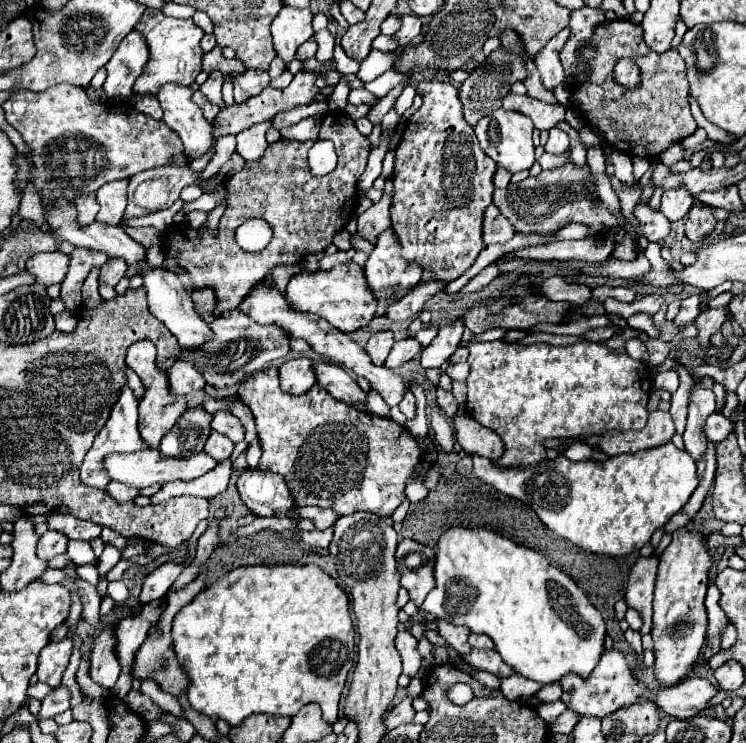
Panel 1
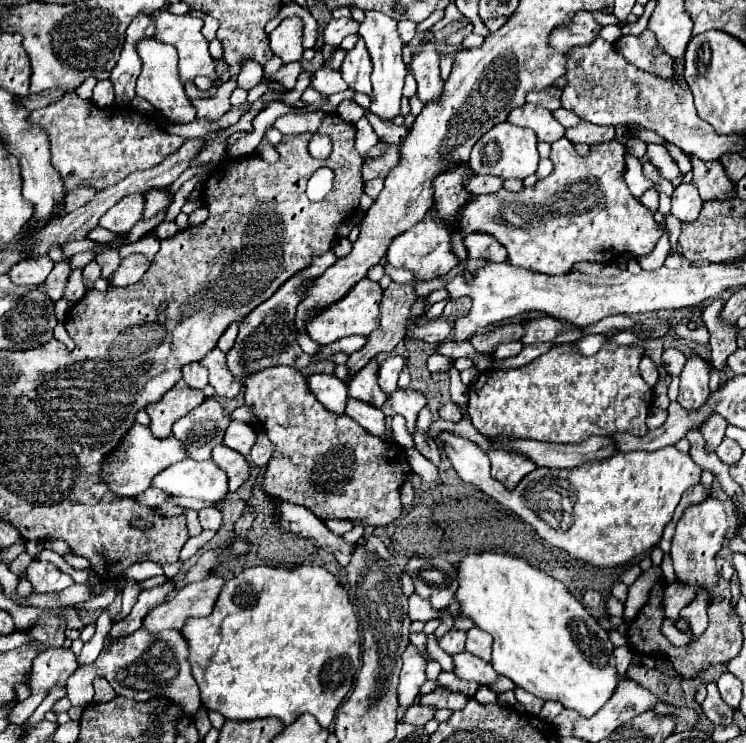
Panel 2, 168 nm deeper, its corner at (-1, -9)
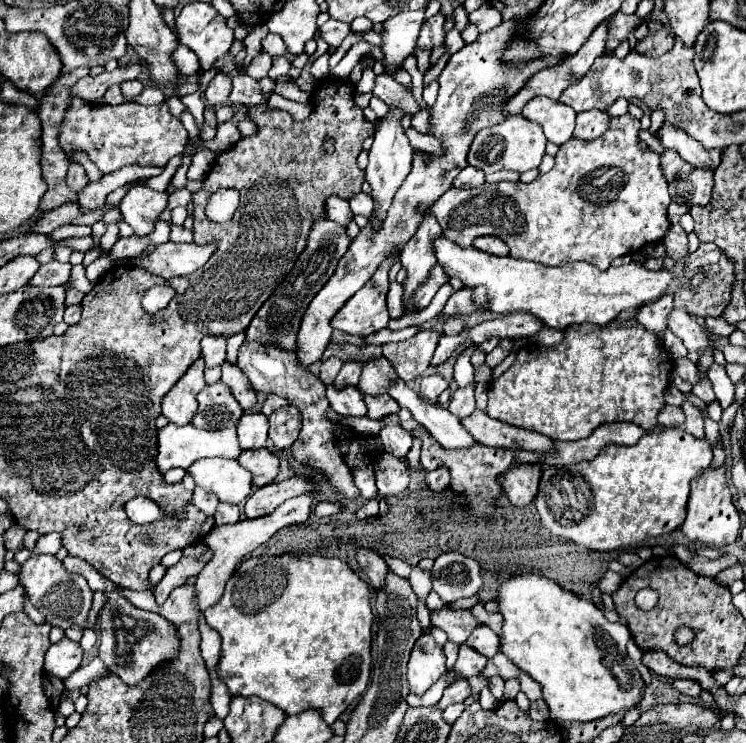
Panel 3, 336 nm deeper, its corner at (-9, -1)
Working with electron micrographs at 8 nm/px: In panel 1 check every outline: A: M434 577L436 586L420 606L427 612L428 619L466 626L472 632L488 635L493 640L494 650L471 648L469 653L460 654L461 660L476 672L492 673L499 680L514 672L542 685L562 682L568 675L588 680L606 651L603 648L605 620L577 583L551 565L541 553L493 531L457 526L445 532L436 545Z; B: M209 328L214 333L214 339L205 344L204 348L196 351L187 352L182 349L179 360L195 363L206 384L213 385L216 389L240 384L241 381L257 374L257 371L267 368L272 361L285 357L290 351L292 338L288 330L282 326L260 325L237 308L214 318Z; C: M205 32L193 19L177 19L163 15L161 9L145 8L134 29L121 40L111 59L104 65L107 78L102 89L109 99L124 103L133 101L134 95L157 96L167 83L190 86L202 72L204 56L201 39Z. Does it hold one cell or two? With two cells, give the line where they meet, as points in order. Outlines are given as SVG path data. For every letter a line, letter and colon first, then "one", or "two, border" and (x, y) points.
A: two, border (494, 650), (500, 654), (502, 659), (514, 671)
B: one
C: two, border (134, 29), (142, 34), (148, 48), (148, 60), (142, 73), (133, 83), (134, 94)

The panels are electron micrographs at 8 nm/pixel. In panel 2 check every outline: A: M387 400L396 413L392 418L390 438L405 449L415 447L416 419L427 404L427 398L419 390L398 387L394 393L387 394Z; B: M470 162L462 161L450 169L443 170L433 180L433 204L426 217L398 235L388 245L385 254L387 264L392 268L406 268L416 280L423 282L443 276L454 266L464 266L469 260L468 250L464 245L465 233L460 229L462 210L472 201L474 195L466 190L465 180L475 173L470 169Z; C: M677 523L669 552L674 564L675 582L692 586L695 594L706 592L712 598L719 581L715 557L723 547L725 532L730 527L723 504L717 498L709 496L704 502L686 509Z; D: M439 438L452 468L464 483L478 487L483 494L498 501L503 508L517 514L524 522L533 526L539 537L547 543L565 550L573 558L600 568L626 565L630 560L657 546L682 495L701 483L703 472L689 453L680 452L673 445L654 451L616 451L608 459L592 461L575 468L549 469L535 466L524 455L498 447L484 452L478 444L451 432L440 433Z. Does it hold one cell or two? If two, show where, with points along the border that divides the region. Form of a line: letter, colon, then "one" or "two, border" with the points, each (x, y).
A: two, border (396, 414), (398, 413), (403, 417), (406, 428), (412, 435)
B: two, border (426, 215), (433, 217), (447, 229), (452, 252), (459, 263)
C: one
D: two, border (486, 452), (491, 474), (507, 488), (512, 488), (536, 466)

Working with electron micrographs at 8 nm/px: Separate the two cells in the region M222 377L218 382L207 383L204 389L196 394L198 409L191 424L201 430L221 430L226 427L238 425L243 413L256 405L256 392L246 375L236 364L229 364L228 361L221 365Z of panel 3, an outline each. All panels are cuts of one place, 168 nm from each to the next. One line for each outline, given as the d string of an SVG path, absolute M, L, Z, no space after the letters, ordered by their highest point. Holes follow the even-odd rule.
M228 361L223 362L221 370L222 382L230 387L234 399L240 404L243 413L246 413L246 410L250 410L257 402L250 380L236 364L229 364Z
M221 380L207 383L204 389L196 394L198 409L191 424L201 430L221 430L238 425L243 410L234 399L232 391Z

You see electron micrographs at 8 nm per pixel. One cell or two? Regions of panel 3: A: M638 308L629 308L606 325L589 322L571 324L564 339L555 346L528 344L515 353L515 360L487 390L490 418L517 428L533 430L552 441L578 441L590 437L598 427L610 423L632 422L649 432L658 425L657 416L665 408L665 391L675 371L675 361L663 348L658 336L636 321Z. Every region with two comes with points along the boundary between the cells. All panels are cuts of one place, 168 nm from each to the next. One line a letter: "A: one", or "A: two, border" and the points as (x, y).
A: one

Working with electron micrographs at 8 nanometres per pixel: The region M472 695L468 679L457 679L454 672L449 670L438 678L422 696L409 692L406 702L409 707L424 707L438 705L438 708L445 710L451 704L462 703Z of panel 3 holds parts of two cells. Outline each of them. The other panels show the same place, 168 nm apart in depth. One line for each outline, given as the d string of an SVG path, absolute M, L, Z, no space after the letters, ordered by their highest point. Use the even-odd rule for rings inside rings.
M449 670L446 672L446 674L440 676L437 682L434 683L424 694L422 694L422 696L418 696L417 694L412 694L409 692L408 696L406 696L406 702L409 707L413 708L428 708L435 706L442 699L441 697L444 694L444 690L456 680L457 678L454 672Z
M457 679L444 690L442 699L437 703L438 708L443 711L451 704L464 702L470 695L472 690L468 679Z

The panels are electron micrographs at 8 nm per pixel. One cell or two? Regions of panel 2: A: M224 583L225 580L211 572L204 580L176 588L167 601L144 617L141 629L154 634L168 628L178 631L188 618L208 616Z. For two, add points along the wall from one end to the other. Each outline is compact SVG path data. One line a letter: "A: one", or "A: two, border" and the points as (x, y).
A: one

